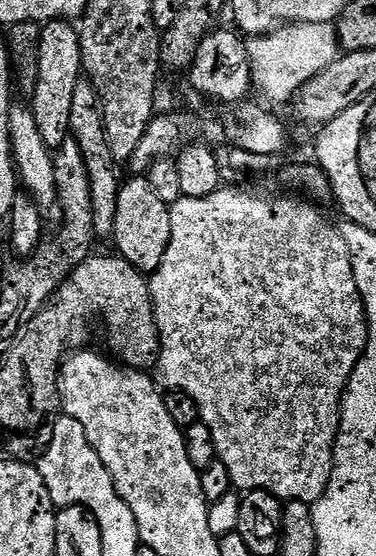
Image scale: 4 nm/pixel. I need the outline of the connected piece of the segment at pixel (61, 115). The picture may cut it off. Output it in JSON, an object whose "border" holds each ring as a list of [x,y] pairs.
{"border":[[[57,18],[47,21],[40,29],[40,49],[38,50],[38,78],[36,90],[31,97],[30,107],[34,114],[34,122],[38,122],[38,130],[42,133],[42,142],[53,150],[58,150],[62,142],[70,139],[70,109],[74,99],[74,86],[82,78],[82,50],[80,49],[80,33],[72,28],[67,19]]]}

